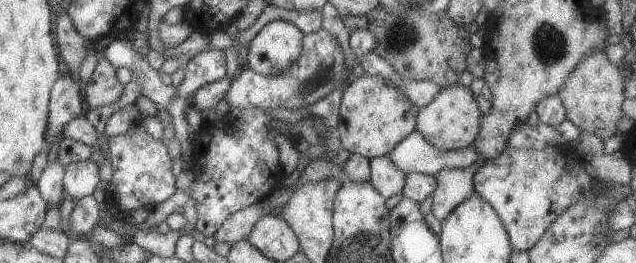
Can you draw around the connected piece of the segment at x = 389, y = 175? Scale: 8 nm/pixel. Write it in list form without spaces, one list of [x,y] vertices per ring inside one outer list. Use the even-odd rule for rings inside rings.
[[[388,155],[369,160],[369,183],[387,199],[392,194],[400,194],[405,183],[405,174],[396,168]]]

